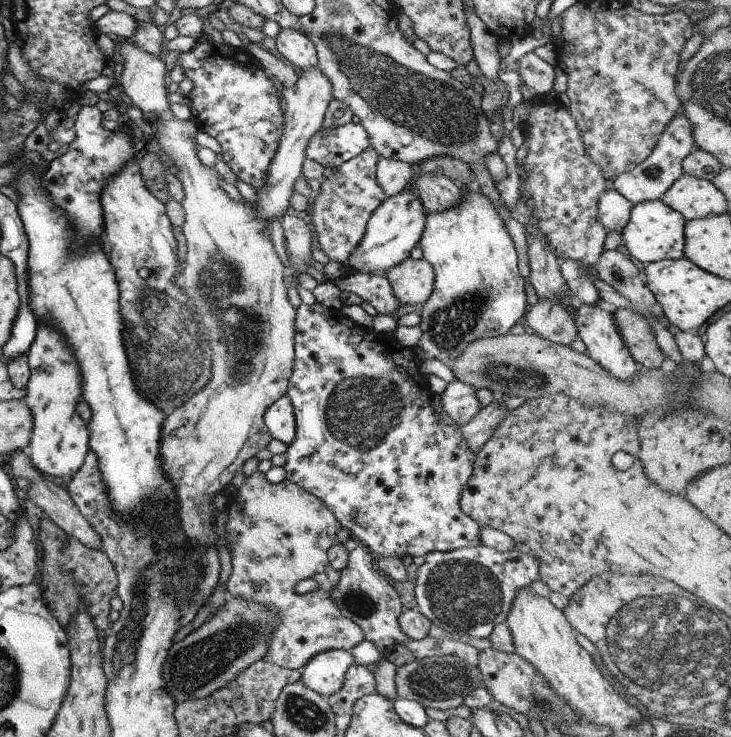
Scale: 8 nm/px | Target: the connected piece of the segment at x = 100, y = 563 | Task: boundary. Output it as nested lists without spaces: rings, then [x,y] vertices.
[[[49,518],[40,522],[40,546],[42,546],[41,594],[48,611],[66,630],[70,620],[83,607],[94,624],[97,636],[104,641],[111,628],[110,601],[117,596],[117,573],[108,556],[98,549],[91,549],[68,535]]]

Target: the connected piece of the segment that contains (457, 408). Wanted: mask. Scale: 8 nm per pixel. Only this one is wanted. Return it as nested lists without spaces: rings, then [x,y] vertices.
[[[453,381],[442,392],[443,412],[456,424],[464,425],[482,409],[476,390],[461,381]]]

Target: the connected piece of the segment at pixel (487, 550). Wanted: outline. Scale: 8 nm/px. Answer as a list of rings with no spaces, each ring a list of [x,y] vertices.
[[[485,545],[456,548],[449,552],[433,551],[426,557],[426,562],[418,568],[416,578],[416,602],[418,610],[424,614],[434,626],[441,627],[446,634],[459,638],[490,639],[496,624],[506,623],[514,598],[519,591],[539,579],[539,563],[529,553],[513,549],[499,552]]]

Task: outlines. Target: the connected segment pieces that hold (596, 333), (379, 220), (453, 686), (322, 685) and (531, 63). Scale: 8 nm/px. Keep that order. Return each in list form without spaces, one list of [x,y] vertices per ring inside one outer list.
[[[598,304],[595,306],[578,305],[574,318],[577,335],[586,345],[586,354],[595,362],[598,362],[611,376],[621,382],[632,381],[640,368],[632,359],[628,348],[624,345],[621,335],[618,333],[613,314],[602,310]]]
[[[400,192],[391,198],[386,198],[377,210],[374,210],[367,223],[364,237],[357,250],[349,257],[349,264],[357,272],[368,275],[385,275],[399,263],[405,262],[412,249],[417,246],[425,228],[426,212],[416,194]]]
[[[435,655],[424,659],[413,659],[404,665],[398,666],[395,673],[395,686],[397,689],[397,697],[418,702],[424,709],[437,708],[442,711],[450,708],[458,708],[466,699],[468,694],[471,694],[479,687],[485,687],[482,674],[476,666],[468,664],[468,662],[457,658],[456,656]]]
[[[345,649],[316,654],[303,668],[300,681],[322,696],[338,693],[346,672],[355,664],[354,656]]]
[[[534,52],[518,60],[518,74],[524,85],[535,90],[537,96],[552,95],[555,79],[554,66],[544,62]]]

